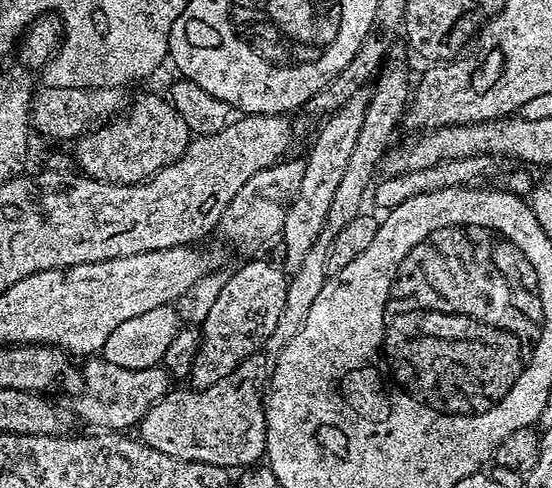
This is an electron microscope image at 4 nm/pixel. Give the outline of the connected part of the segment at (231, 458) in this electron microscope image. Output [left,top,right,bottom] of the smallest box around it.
[138,59,410,471]

